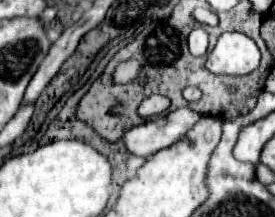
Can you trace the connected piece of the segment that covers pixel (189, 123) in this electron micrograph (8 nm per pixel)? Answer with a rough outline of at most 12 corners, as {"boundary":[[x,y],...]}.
{"boundary":[[178,108],[124,134],[130,154],[150,156],[182,140],[200,118]]}

